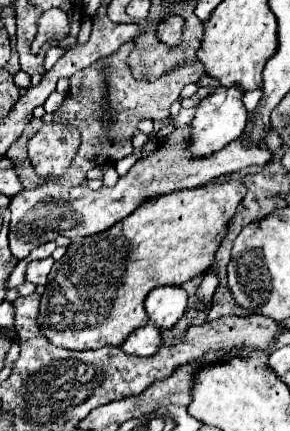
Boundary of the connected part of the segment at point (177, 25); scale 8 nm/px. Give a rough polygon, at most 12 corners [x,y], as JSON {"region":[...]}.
{"region":[[170,17],[158,29],[168,47],[182,41],[182,17]]}

